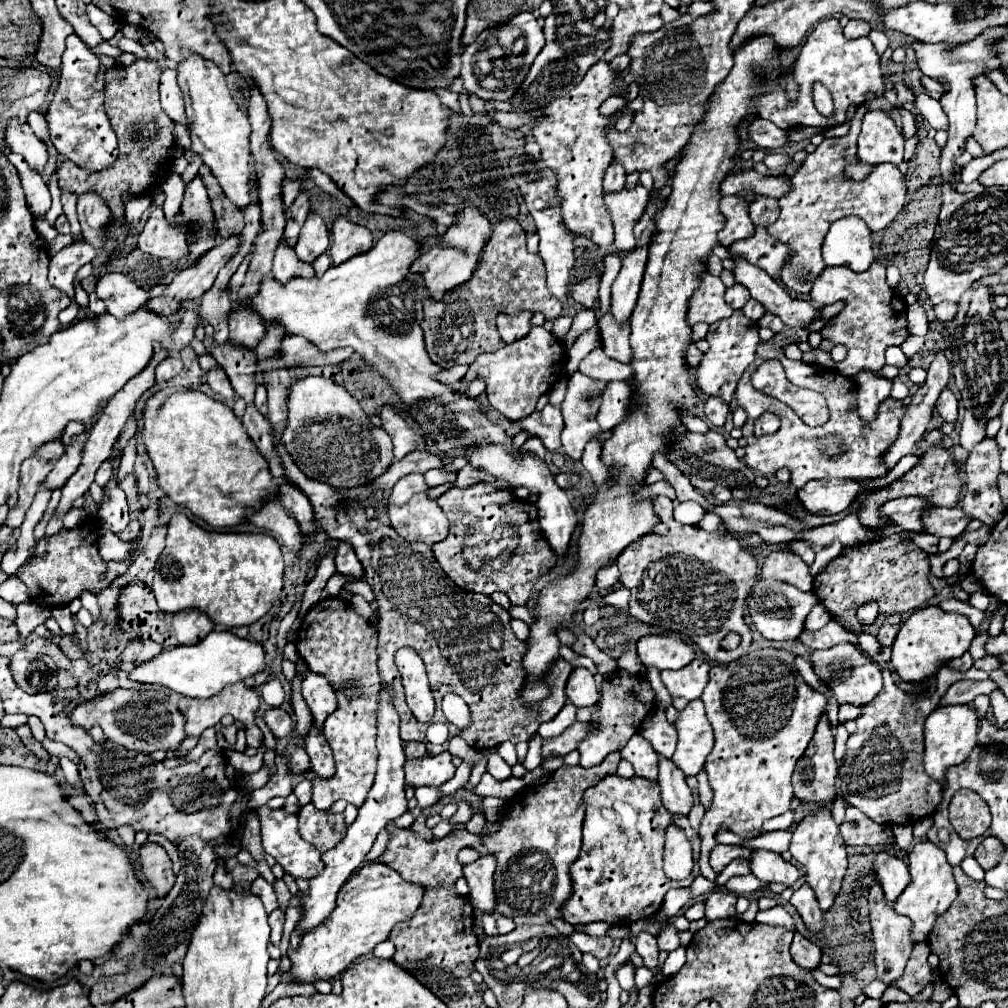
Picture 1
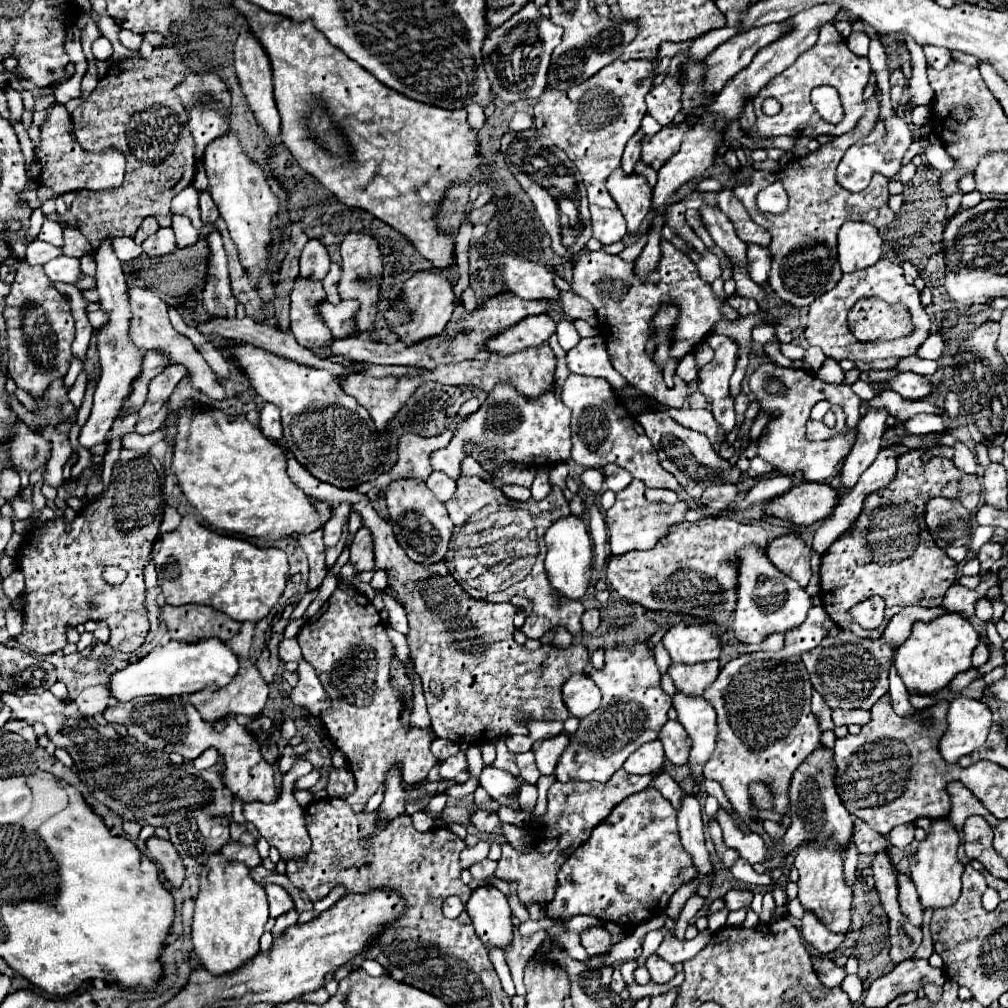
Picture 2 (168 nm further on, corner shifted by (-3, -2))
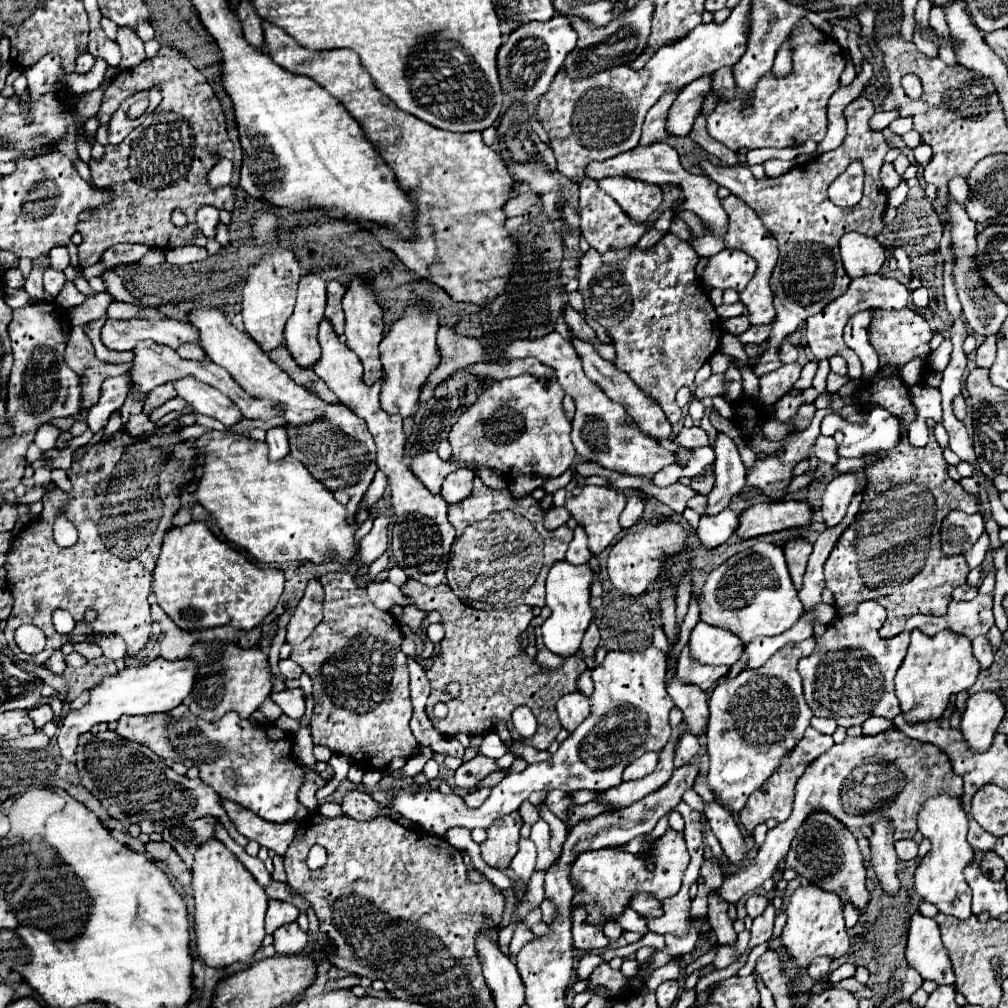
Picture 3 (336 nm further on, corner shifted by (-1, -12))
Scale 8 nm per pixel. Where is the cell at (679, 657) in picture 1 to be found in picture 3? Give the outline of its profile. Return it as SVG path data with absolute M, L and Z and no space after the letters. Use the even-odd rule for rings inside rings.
M698 622L690 634L690 652L696 662L736 664L744 652L744 642L730 630Z

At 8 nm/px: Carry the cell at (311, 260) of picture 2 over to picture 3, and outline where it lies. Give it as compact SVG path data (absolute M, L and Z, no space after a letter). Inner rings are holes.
M308 274L300 278L298 284L298 298L296 298L296 308L294 314L288 318L286 324L286 348L292 354L292 358L296 360L298 366L302 368L314 368L314 364L320 360L322 352L320 352L320 344L318 344L318 326L322 322L322 314L324 314L324 306L326 306L326 282L316 276L316 274Z

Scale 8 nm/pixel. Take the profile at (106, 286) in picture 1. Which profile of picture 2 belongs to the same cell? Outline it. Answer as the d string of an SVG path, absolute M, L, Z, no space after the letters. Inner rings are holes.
M128 288L128 304L130 304L130 310L132 310L132 320L130 320L130 340L140 348L140 350L162 350L164 354L170 354L170 362L172 364L184 364L188 368L188 374L190 374L190 380L192 380L192 386L198 388L200 392L208 394L210 398L218 400L218 398L224 398L224 390L222 386L218 384L218 378L216 374L210 370L210 366L206 366L202 354L192 346L192 342L178 334L172 326L170 326L170 320L168 320L168 306L166 302L156 296L152 290L148 288Z

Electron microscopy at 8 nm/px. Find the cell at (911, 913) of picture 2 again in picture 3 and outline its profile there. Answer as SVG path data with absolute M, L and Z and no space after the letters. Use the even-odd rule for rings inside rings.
M912 914L906 960L924 980L934 980L936 984L954 984L956 980L938 926L922 914Z

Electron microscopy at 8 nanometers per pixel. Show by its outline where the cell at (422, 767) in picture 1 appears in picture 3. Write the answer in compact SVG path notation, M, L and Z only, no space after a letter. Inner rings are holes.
M476 756L476 758L464 762L464 764L456 770L456 774L454 774L454 784L456 784L458 788L462 788L462 790L466 790L466 788L472 790L472 788L478 786L480 780L484 780L488 774L498 772L498 770L500 770L500 768L498 768L496 760L486 758L486 756Z

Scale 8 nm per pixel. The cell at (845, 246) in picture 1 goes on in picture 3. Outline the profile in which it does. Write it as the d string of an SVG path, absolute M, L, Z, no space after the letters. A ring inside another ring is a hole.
M848 232L840 238L840 256L850 278L876 274L886 262L886 250L876 238Z

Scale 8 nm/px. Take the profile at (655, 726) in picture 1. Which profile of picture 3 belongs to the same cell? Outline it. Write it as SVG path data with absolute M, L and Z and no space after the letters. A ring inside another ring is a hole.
M690 732L684 734L684 736L680 738L680 742L678 742L678 746L676 746L676 760L674 760L676 768L678 768L678 766L684 766L684 764L688 764L688 762L692 762L692 760L696 758L698 750L700 750L698 738L692 736Z

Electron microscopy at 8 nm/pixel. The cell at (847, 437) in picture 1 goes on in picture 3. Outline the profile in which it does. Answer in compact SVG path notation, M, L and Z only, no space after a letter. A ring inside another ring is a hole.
M804 404L804 406L800 406L798 412L796 412L796 416L793 418L796 429L789 433L788 436L793 436L804 431L810 425L815 413L816 408L814 408L814 404Z

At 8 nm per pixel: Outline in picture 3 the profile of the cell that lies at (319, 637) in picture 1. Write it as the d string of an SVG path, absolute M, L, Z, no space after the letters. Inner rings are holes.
M328 572L320 576L320 584L324 588L324 620L302 644L292 648L290 656L312 678L312 736L334 754L348 754L358 766L384 770L394 756L410 758L418 752L416 738L410 730L414 708L408 688L408 658L402 652L404 634L398 620L388 610L376 608L366 588L358 586L352 574Z

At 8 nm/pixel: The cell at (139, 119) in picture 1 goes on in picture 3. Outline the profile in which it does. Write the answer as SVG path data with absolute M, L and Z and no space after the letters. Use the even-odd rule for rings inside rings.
M162 46L154 58L146 58L140 66L120 70L104 92L102 106L98 110L100 124L108 122L126 98L154 86L162 92L162 102L154 114L150 114L142 126L132 130L122 144L108 144L104 160L90 160L88 164L94 184L104 190L112 190L114 200L108 206L94 210L94 216L80 222L76 228L84 238L78 246L82 268L96 264L106 248L122 242L162 250L178 246L206 246L206 236L196 224L196 210L208 204L218 210L234 212L232 186L212 188L206 180L210 168L216 164L214 156L232 158L232 142L224 126L220 102L204 74L176 48ZM174 208L180 208L190 218L186 228L176 228L172 224L170 216Z

